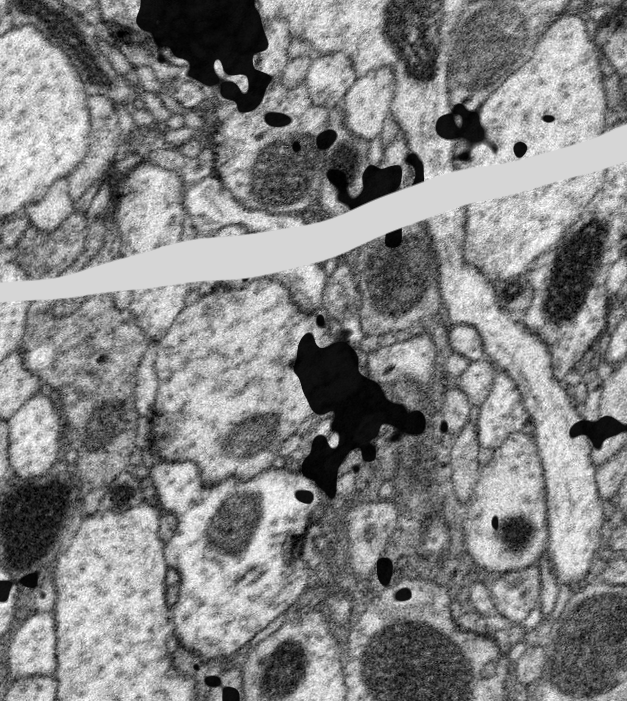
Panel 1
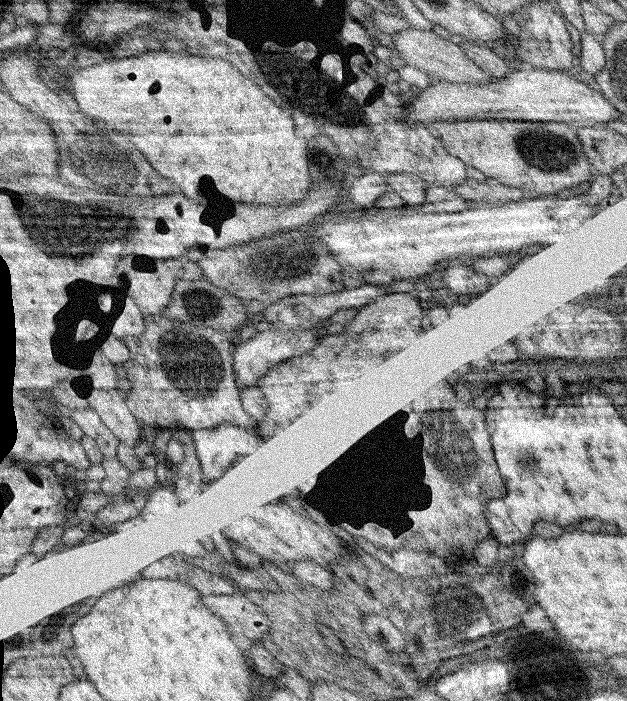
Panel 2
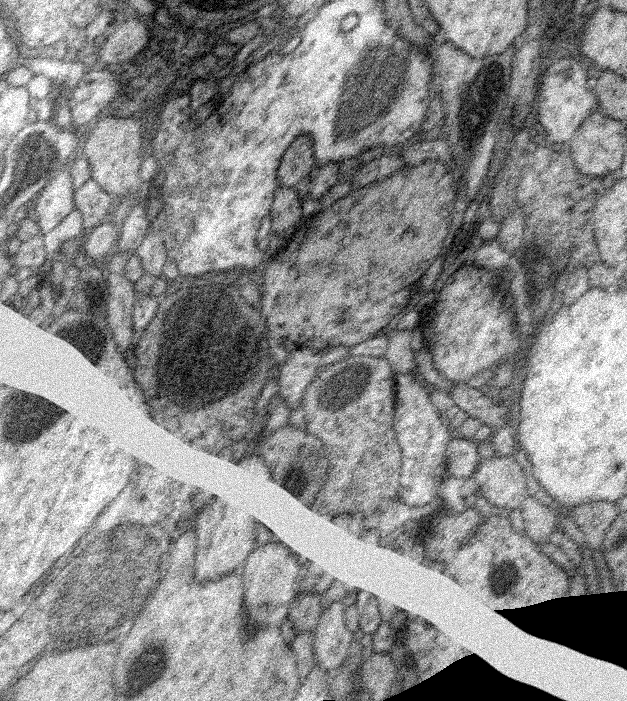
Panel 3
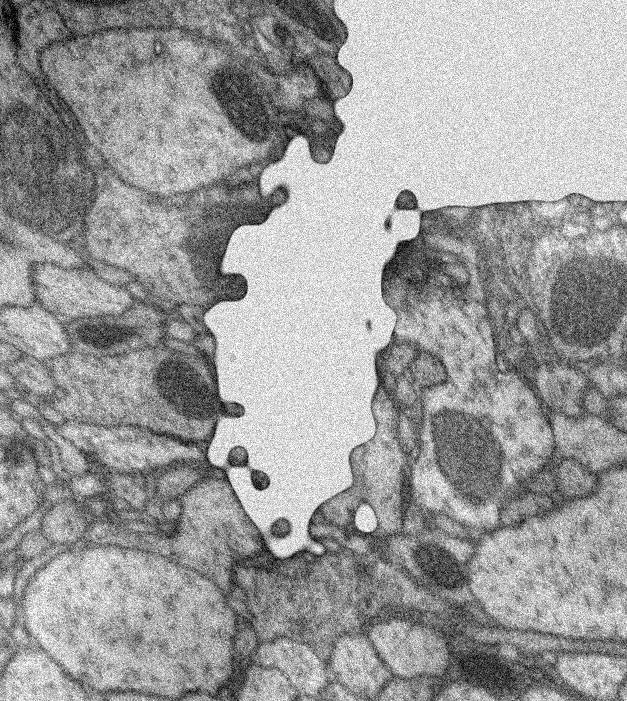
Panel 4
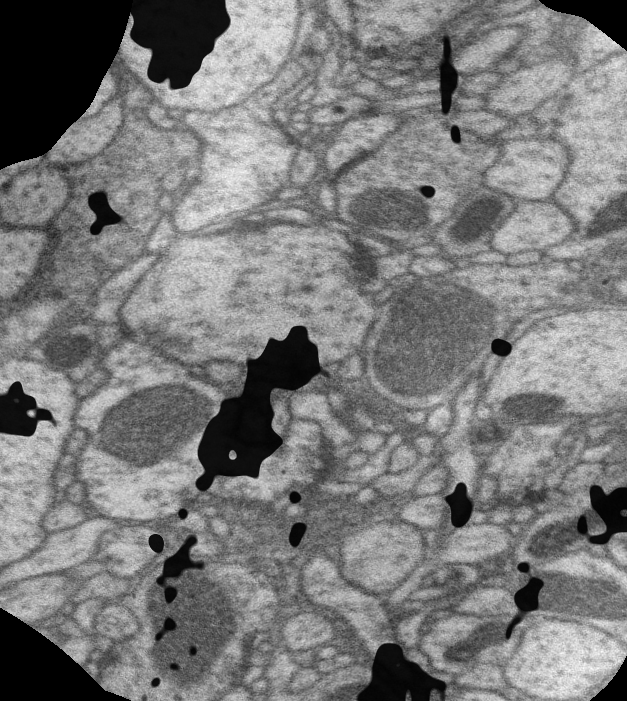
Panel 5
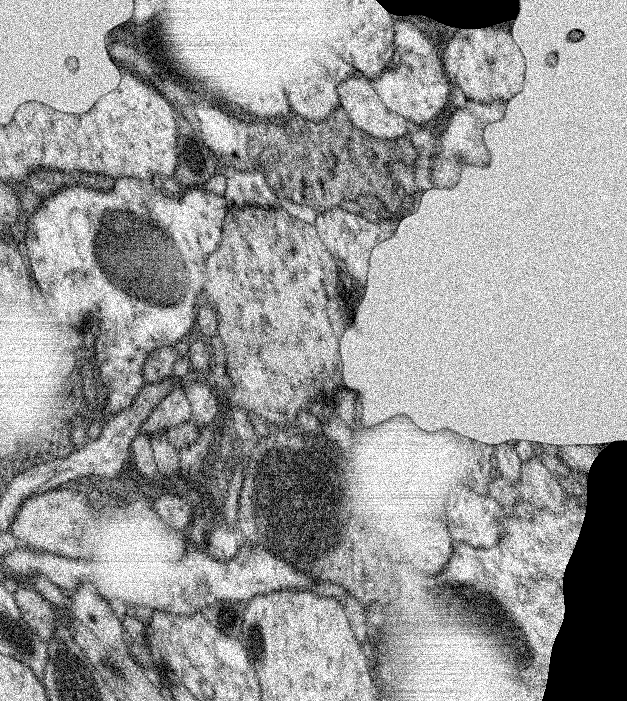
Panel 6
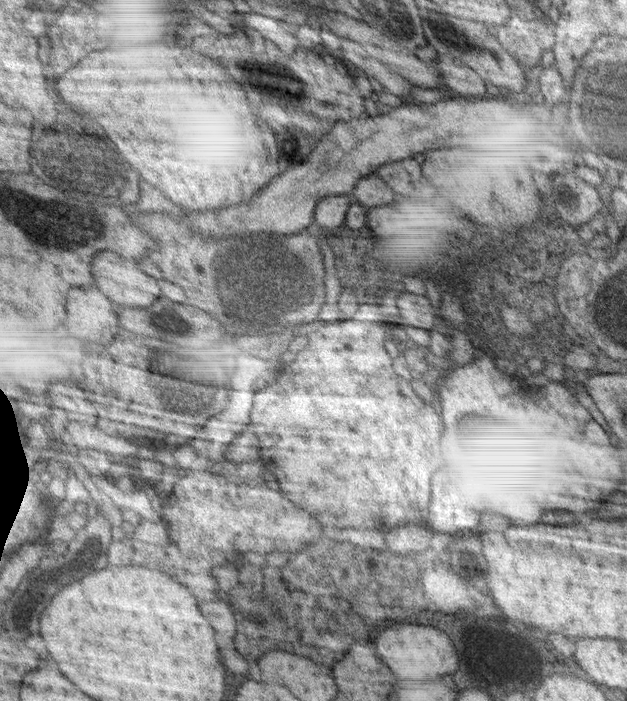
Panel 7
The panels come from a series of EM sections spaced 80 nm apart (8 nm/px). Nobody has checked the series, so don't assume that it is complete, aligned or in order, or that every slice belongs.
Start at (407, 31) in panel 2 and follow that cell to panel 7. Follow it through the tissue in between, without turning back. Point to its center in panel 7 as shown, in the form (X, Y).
(395, 56)

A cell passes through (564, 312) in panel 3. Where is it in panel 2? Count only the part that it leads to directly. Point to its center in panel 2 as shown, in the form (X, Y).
(154, 645)

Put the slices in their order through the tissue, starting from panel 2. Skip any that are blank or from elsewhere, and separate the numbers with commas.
2, 1, 7, 6, 5, 4, 3

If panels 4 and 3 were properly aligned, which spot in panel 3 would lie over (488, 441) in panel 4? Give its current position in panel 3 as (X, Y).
(363, 55)

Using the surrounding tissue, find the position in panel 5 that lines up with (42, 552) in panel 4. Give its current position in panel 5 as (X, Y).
(307, 20)

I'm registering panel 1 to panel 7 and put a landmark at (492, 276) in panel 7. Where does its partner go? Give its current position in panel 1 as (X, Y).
(418, 506)

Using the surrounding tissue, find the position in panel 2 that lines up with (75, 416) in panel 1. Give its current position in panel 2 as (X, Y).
(465, 645)

